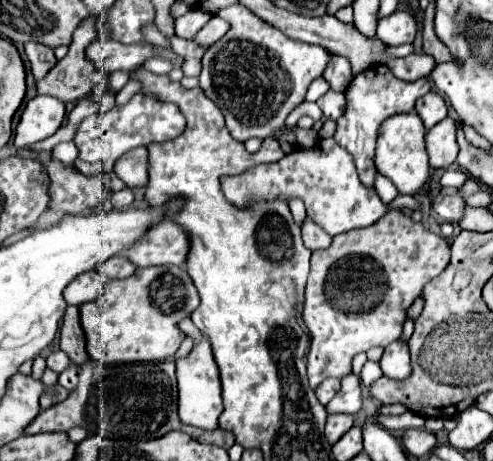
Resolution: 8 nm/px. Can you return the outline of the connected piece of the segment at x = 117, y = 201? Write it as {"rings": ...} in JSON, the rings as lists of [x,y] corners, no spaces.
{"rings":[[[129,189],[117,191],[117,193],[111,195],[111,207],[113,207],[113,209],[125,209],[125,207],[129,207],[131,203],[133,203],[133,193],[131,193]]]}

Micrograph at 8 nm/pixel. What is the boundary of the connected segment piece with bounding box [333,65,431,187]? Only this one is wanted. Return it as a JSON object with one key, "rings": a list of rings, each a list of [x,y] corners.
{"rings":[[[371,65],[371,69],[365,69],[351,81],[351,85],[345,91],[347,109],[345,109],[343,117],[337,119],[337,129],[335,129],[333,139],[353,155],[357,171],[361,173],[363,185],[373,187],[373,183],[375,183],[377,171],[373,165],[373,155],[375,155],[375,141],[377,141],[379,125],[391,115],[413,111],[415,101],[429,91],[431,91],[431,81],[427,77],[411,81],[411,83],[401,81],[391,73],[391,69],[387,65]]]}

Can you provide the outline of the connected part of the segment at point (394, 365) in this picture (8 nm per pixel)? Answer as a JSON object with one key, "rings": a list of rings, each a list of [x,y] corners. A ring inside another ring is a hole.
{"rings":[[[393,341],[385,347],[385,353],[381,357],[381,369],[385,377],[391,379],[407,379],[411,375],[411,363],[409,363],[409,349],[407,345]]]}

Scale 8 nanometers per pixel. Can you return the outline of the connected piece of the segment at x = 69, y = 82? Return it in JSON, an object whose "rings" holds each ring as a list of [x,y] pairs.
{"rings":[[[93,15],[93,17],[85,19],[85,21],[79,25],[79,29],[75,29],[75,37],[73,37],[73,41],[71,41],[71,45],[69,45],[67,55],[65,55],[61,61],[57,61],[57,65],[47,73],[47,77],[45,77],[43,81],[37,83],[37,93],[39,93],[39,95],[51,95],[51,97],[55,97],[55,99],[59,99],[59,101],[63,101],[63,103],[79,101],[79,99],[83,99],[89,91],[93,91],[95,85],[99,85],[99,83],[105,79],[105,75],[103,75],[99,69],[95,69],[95,65],[91,65],[91,61],[85,57],[85,47],[87,47],[91,41],[95,41],[97,37],[101,37],[101,35],[99,35],[99,21],[101,21],[101,15]]]}

